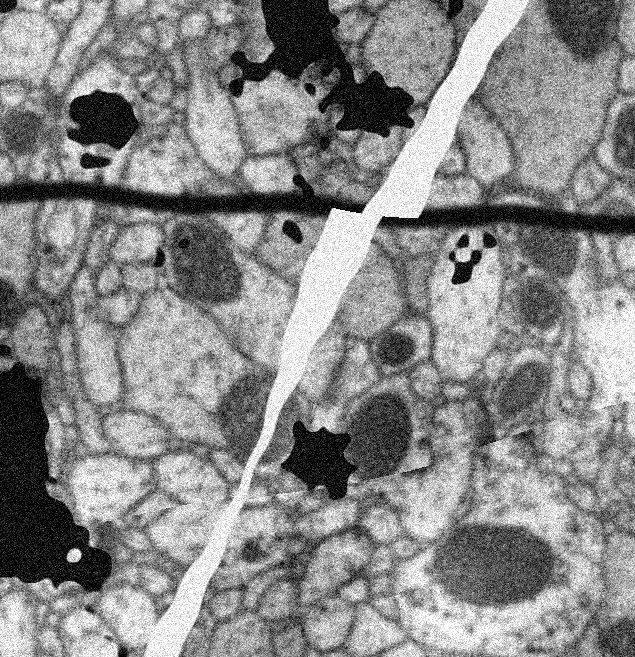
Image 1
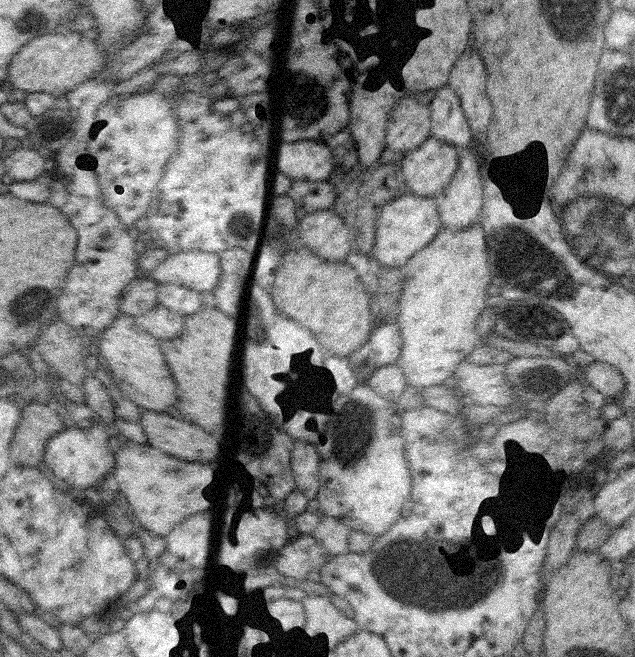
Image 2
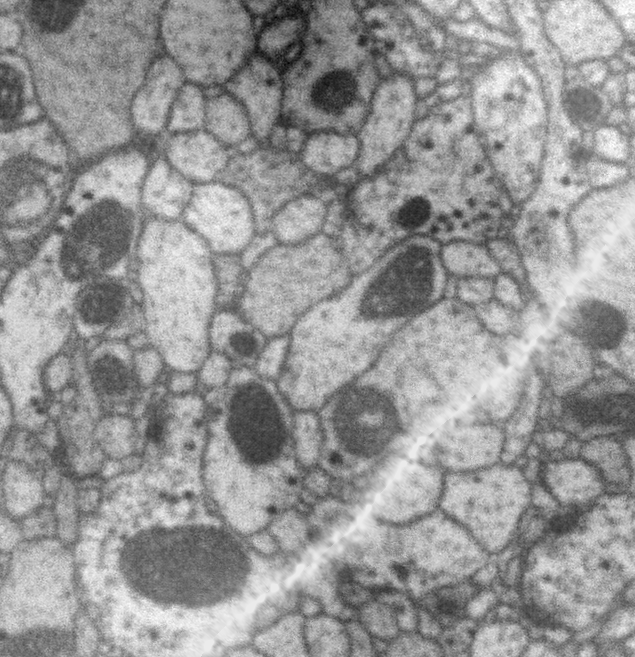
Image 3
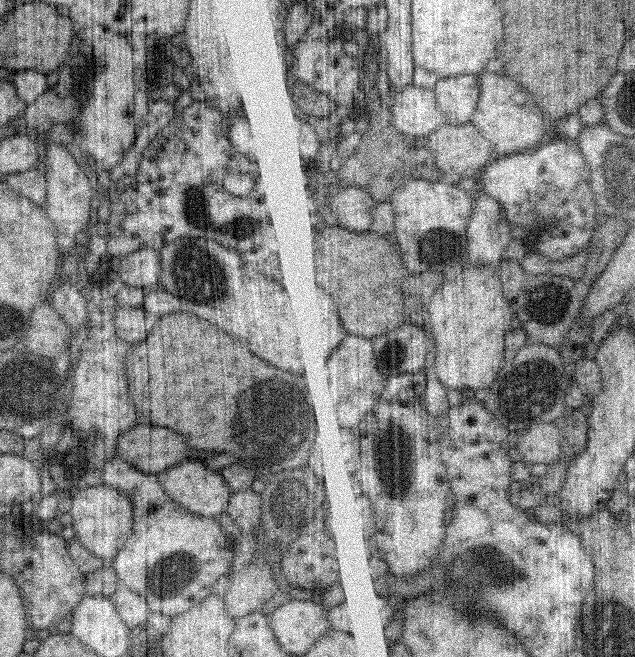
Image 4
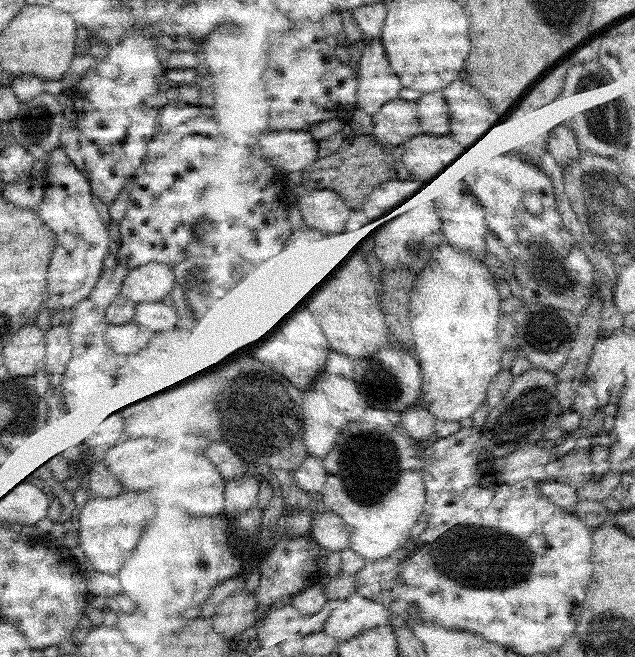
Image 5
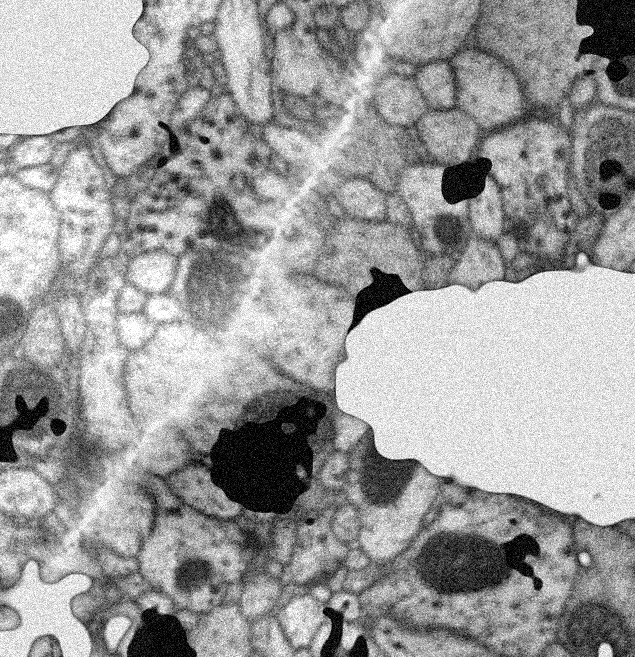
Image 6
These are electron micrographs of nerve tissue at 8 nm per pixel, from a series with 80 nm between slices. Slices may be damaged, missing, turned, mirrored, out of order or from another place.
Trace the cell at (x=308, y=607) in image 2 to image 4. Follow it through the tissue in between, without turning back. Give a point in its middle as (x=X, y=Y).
(x=337, y=652)

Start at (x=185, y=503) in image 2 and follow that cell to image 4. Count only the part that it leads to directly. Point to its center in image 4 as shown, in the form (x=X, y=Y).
(x=102, y=517)

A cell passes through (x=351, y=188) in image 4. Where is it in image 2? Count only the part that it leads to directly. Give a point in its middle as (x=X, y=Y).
(x=324, y=232)

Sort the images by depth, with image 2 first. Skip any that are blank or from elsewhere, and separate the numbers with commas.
2, 3, 1, 5, 6, 4

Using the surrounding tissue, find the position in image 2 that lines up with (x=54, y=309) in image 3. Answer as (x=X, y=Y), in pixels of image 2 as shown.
(x=592, y=327)

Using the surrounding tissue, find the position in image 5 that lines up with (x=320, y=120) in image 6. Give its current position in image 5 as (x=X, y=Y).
(x=313, y=120)

